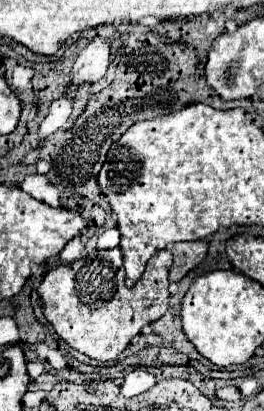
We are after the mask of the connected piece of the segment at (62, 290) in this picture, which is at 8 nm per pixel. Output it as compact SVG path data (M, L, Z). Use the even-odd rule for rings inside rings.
M111 248L99 252L99 256L81 258L67 266L57 266L43 278L37 294L43 302L43 314L47 322L55 328L59 338L63 338L71 348L87 354L93 360L109 362L115 360L131 342L133 336L141 332L143 326L159 320L167 312L169 304L169 270L173 266L173 256L169 250L155 254L137 286L125 286L121 250Z

